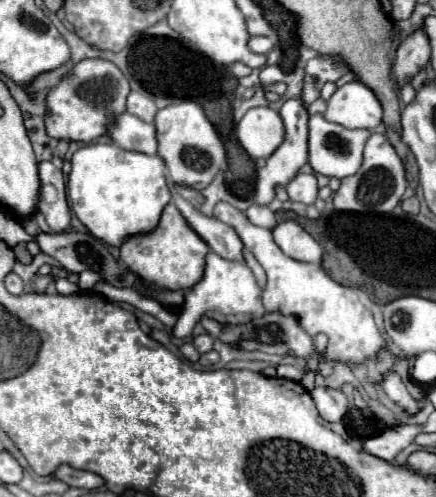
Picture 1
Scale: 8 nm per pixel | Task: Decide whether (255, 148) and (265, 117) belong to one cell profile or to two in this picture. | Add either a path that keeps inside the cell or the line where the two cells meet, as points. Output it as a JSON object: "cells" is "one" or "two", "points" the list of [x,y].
{"cells":"one","points":[[260,133]]}

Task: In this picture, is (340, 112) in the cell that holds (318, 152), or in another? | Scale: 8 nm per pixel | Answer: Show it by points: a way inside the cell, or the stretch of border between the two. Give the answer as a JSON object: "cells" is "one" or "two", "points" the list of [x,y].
{"cells":"two","points":[[322,112],[322,115],[325,117],[325,120],[328,120],[329,122],[341,124],[341,126],[353,130],[367,129],[371,132]]}

